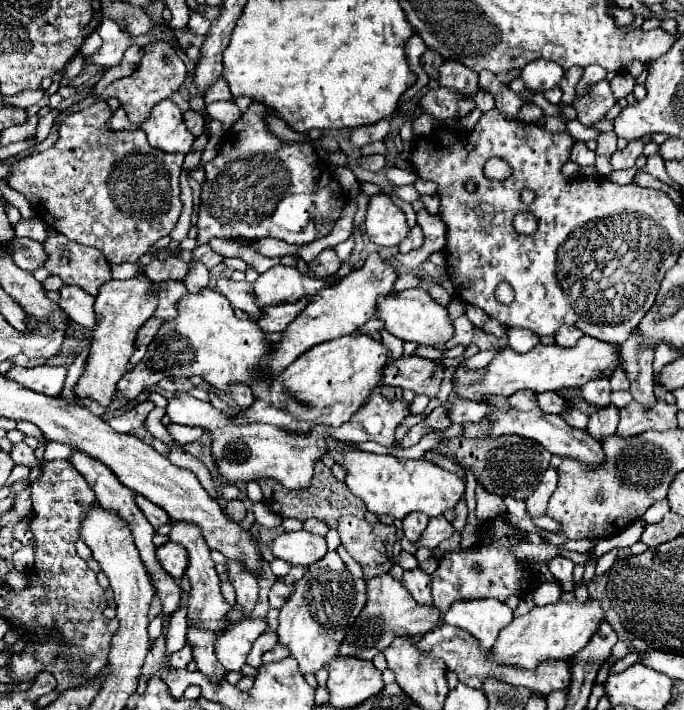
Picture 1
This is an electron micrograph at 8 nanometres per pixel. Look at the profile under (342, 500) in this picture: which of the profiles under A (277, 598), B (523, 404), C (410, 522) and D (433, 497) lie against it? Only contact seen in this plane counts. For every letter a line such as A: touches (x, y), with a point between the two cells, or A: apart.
A: apart
B: apart
C: apart
D: touches (355, 495)

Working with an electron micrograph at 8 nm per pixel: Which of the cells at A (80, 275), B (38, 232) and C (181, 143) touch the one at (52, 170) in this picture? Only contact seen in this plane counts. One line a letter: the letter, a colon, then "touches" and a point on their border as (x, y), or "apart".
A: touches (86, 245)
B: touches (41, 219)
C: touches (159, 149)

